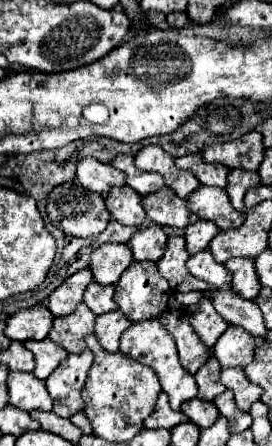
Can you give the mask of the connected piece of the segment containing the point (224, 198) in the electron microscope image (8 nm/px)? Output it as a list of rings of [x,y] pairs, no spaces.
[[[200,186],[188,198],[188,206],[198,218],[214,222],[220,230],[238,228],[246,220],[246,212],[234,210],[226,190],[216,186]]]

